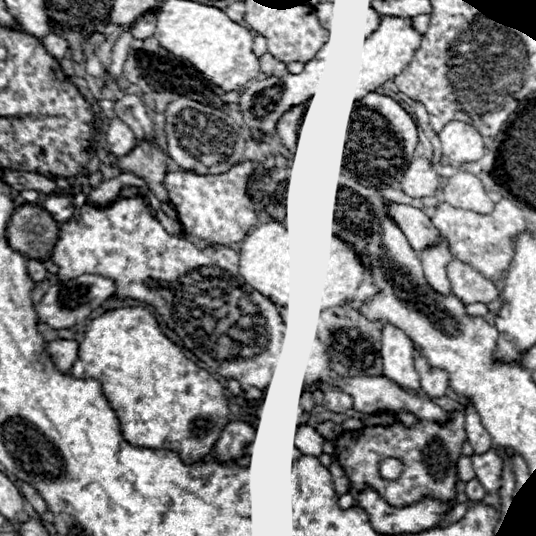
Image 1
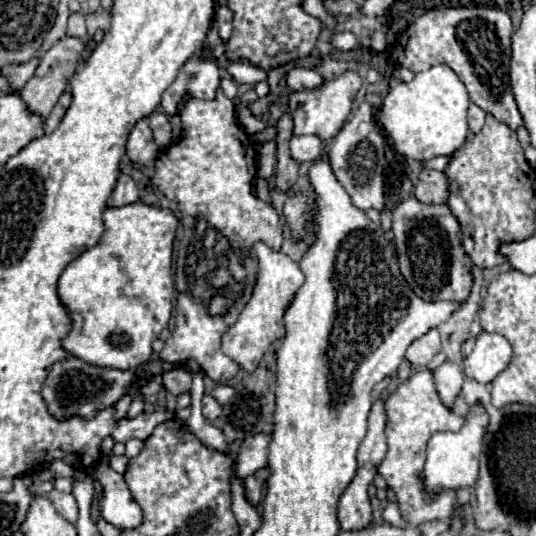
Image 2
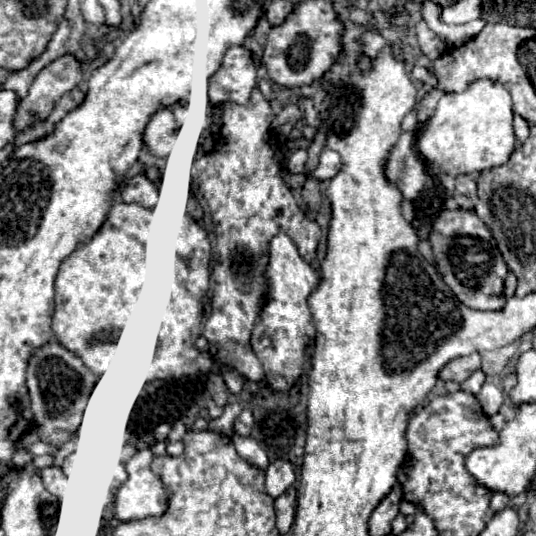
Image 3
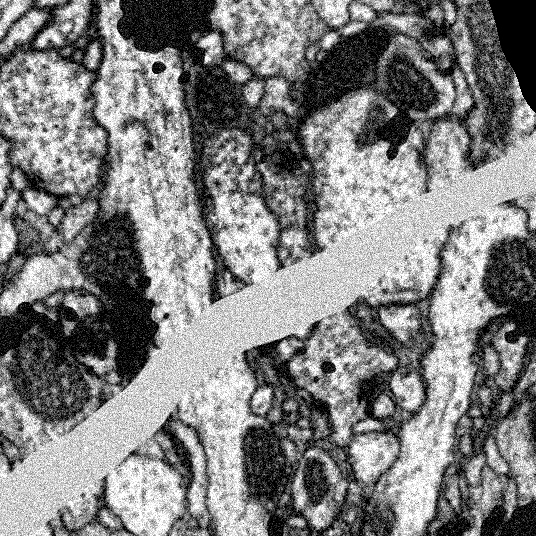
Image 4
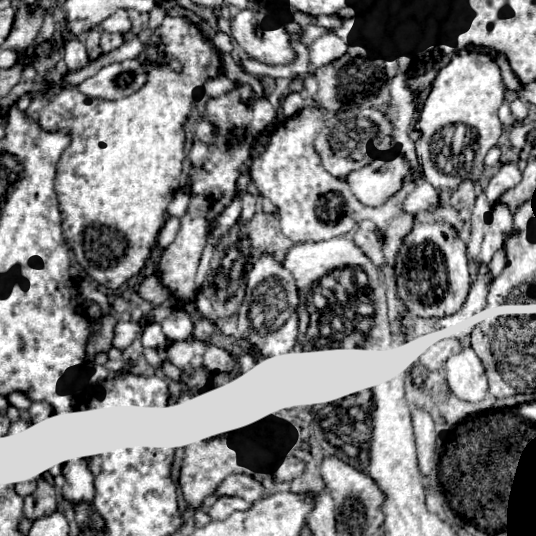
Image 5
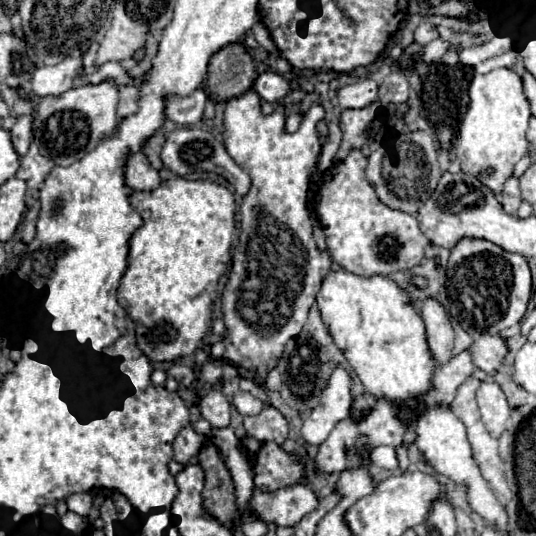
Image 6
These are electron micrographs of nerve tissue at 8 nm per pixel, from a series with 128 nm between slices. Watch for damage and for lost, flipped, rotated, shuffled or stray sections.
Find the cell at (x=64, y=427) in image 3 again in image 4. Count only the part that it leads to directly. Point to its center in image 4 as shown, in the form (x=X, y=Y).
(x=410, y=77)

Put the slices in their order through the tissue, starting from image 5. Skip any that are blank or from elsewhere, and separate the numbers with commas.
5, 6, 1, 2, 3, 4

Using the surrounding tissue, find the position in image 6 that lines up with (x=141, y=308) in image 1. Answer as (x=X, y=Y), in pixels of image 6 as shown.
(x=229, y=217)

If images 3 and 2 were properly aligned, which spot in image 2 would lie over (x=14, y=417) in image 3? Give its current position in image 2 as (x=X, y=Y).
(x=17, y=433)

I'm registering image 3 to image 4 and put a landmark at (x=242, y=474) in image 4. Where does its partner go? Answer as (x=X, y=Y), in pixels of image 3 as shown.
(x=367, y=107)

